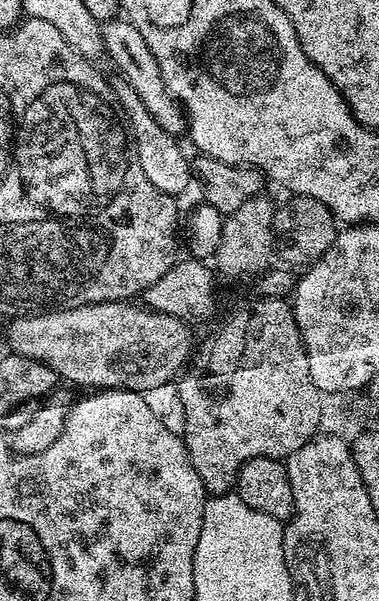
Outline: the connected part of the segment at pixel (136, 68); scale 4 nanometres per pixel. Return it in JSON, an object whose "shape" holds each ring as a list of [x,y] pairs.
{"shape":[[[123,16],[112,18],[101,25],[102,40],[104,41],[104,53],[107,61],[112,61],[120,69],[119,77],[138,92],[142,104],[146,104],[146,112],[154,116],[154,121],[166,132],[177,136],[183,135],[188,129],[188,119],[184,113],[184,107],[168,91],[162,80],[162,72],[158,68],[158,60],[154,60],[154,52],[142,40],[142,32],[134,28],[134,24]]]}

